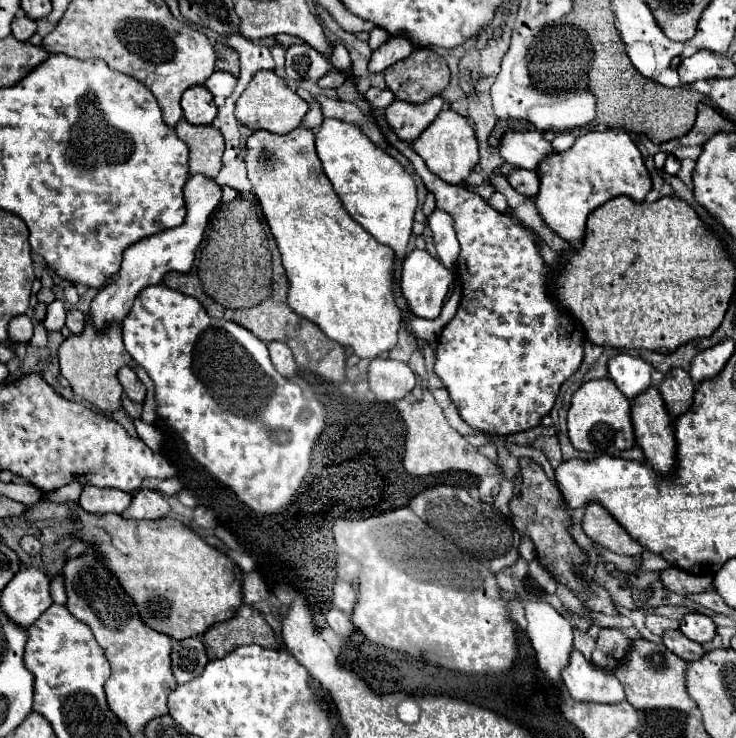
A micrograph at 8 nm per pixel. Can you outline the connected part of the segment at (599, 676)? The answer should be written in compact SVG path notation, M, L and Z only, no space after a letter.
M578 650L572 652L570 668L566 668L562 680L576 702L618 704L624 700L624 690L616 676L586 660Z

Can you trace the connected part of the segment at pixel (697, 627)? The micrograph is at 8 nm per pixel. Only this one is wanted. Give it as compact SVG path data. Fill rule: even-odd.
M690 612L680 620L680 632L686 634L694 642L710 642L716 634L716 624L712 622L710 616Z

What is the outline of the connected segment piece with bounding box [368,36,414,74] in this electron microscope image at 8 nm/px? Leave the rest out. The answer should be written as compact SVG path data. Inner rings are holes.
M392 36L386 44L382 44L378 50L372 52L370 64L368 64L368 72L376 74L386 70L388 66L404 60L406 56L410 56L410 52L414 50L414 46L404 38L404 36Z

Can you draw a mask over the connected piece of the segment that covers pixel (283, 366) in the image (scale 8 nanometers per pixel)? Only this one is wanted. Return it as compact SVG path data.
M270 342L268 350L272 364L278 368L278 372L282 372L282 376L292 378L296 374L296 360L292 356L292 350L284 342Z

